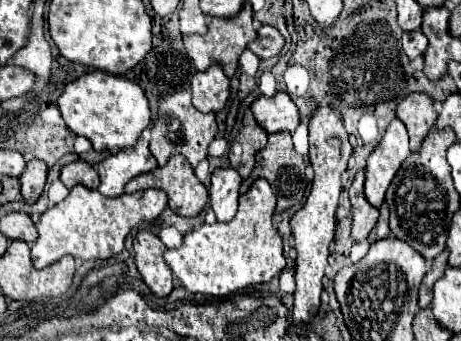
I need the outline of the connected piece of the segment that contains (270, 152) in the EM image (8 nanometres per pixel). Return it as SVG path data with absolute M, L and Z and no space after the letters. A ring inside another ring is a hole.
M289 132L269 134L267 146L255 156L255 160L257 162L255 162L253 172L241 184L241 192L245 192L249 188L249 184L253 184L255 178L265 178L265 180L269 180L269 184L271 184L271 188L273 188L273 192L277 196L277 214L281 214L283 210L287 210L287 208L301 202L301 198L305 194L305 186L307 186L307 182L305 182L305 160L303 160L301 154L295 152Z

